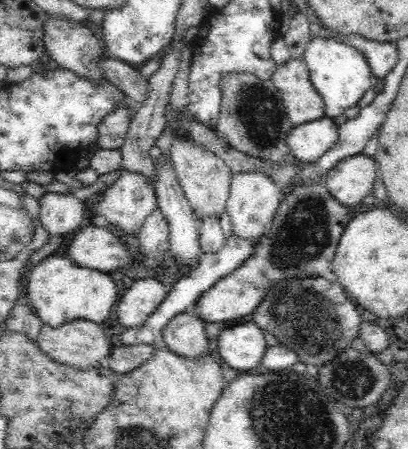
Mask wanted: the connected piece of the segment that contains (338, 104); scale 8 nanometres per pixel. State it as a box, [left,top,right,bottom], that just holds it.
[304,37,374,118]

